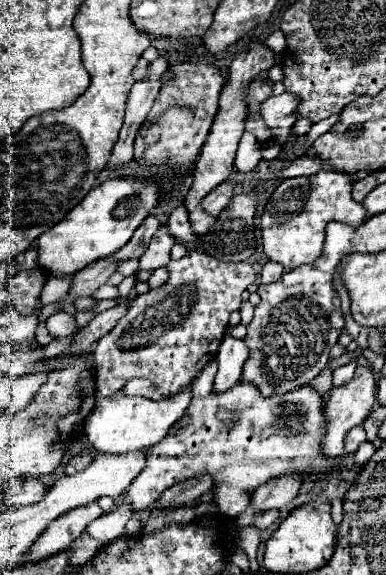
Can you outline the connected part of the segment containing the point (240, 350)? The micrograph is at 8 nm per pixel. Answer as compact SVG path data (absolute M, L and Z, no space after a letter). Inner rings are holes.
M223 338L217 350L219 370L215 376L215 392L225 392L241 380L241 370L247 360L247 346L239 338Z

